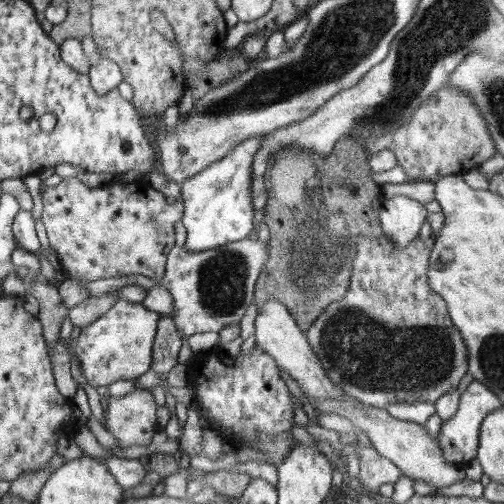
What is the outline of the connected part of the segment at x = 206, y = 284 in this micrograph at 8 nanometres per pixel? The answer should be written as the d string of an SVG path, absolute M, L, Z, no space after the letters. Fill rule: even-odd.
M257 238L237 240L215 250L189 252L183 244L167 254L167 268L157 286L163 286L171 302L175 302L175 312L171 314L177 332L183 340L193 334L219 334L229 324L239 324L245 308L253 300L253 284L259 276L261 264L267 262L269 246Z

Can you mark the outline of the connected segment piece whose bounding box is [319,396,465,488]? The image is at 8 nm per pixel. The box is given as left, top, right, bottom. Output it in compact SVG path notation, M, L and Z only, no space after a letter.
M347 396L347 400L341 400L341 398L325 400L319 404L319 410L323 414L333 412L337 416L351 420L353 426L357 426L361 432L367 434L367 438L375 446L375 450L381 456L385 456L387 460L391 460L401 470L401 474L411 480L421 480L421 482L427 482L435 488L443 488L443 486L451 486L455 482L461 482L465 478L463 466L455 466L455 464L447 462L443 458L443 450L439 448L439 444L433 438L429 438L429 432L425 432L423 426L419 426L415 422L407 422L407 420L397 420L385 408L367 406L367 404Z

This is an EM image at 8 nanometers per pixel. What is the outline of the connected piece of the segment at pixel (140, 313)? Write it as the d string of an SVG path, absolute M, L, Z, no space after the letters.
M119 300L93 324L81 328L79 336L69 342L75 358L81 362L87 384L99 388L109 386L117 380L137 380L141 374L145 374L153 362L153 346L159 318L159 312L151 312L143 304Z

